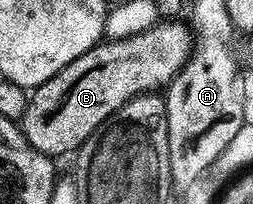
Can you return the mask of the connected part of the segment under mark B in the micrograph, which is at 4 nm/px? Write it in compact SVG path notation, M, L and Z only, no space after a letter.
M179 19L159 21L151 28L129 38L100 41L93 49L75 58L61 72L30 92L25 113L19 120L23 135L35 149L52 159L58 158L58 155L74 154L121 105L135 99L137 95L166 88L188 61L193 46L194 38L190 26Z

